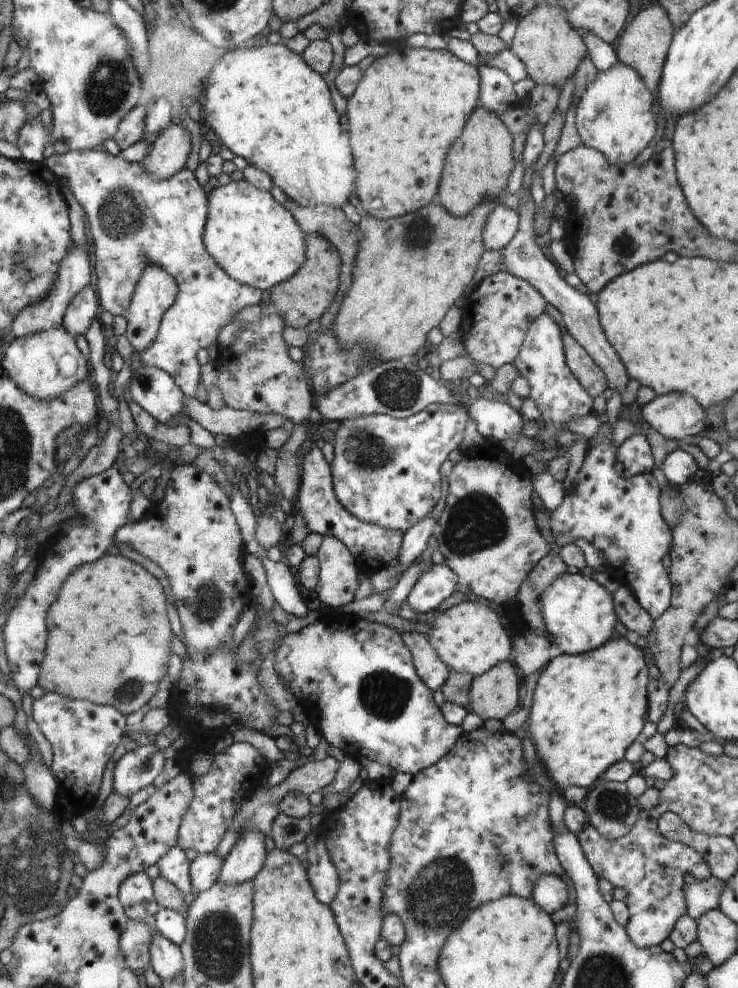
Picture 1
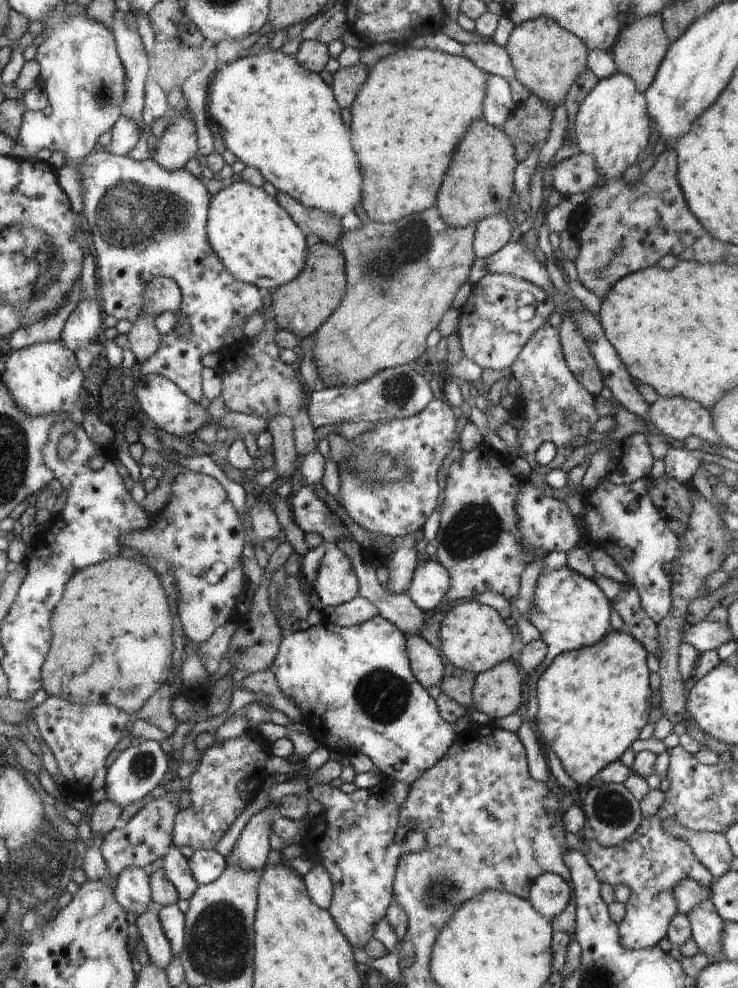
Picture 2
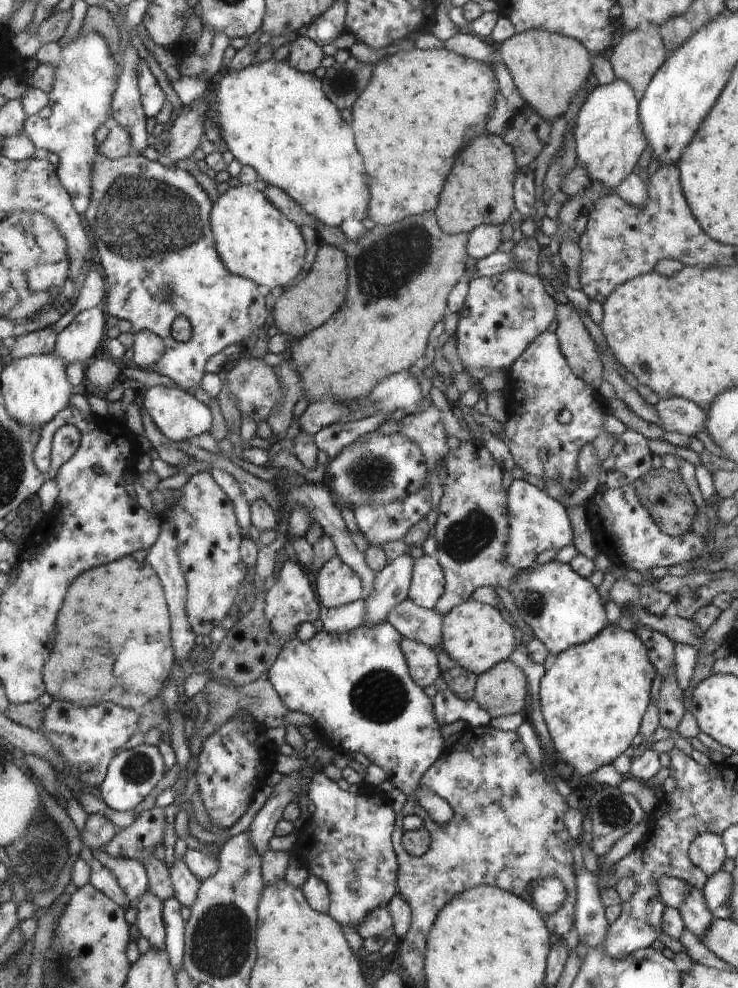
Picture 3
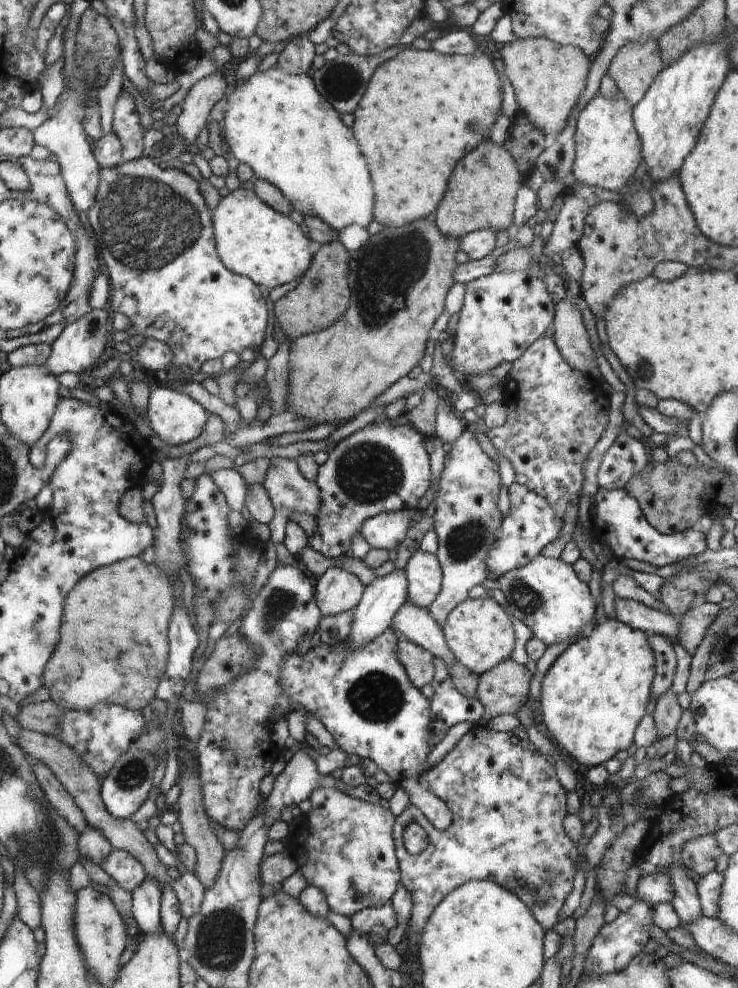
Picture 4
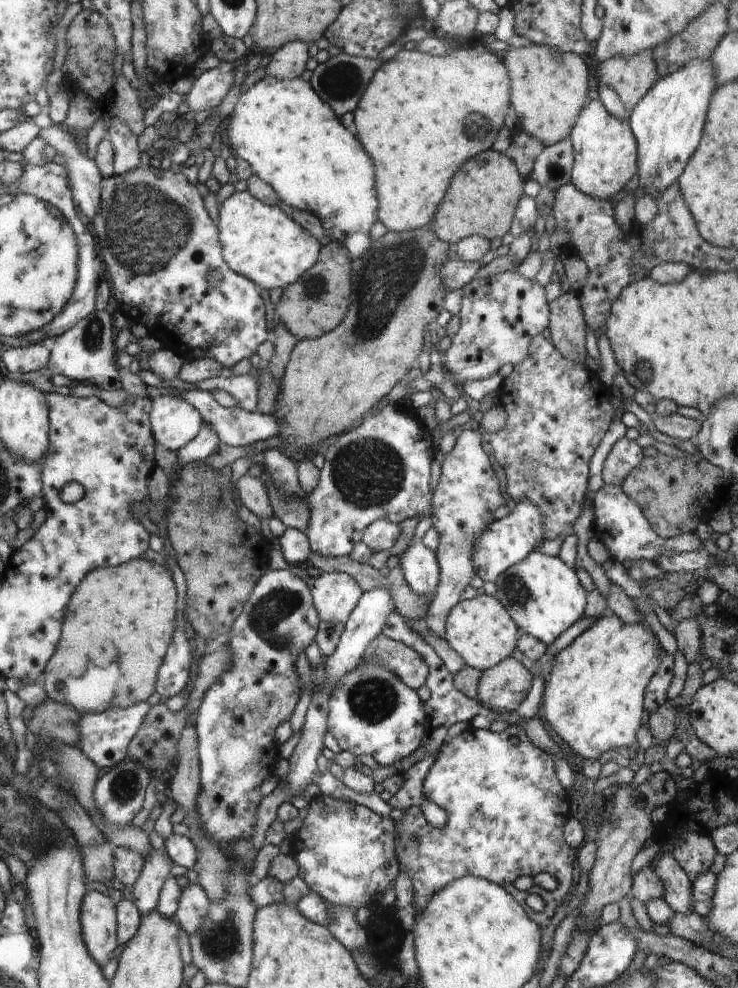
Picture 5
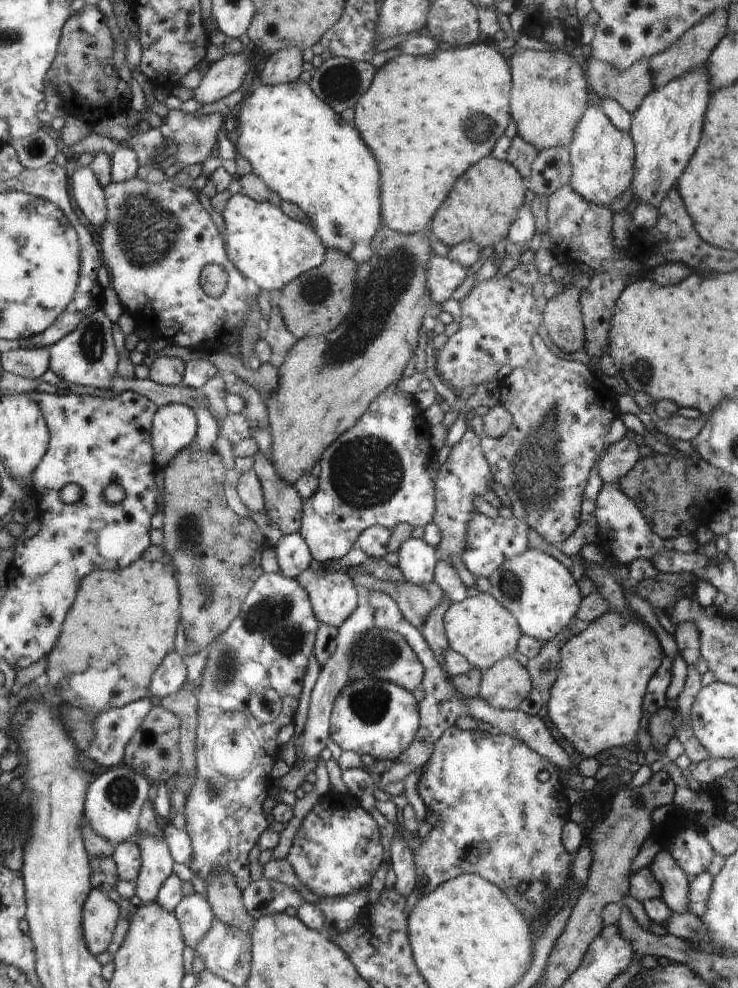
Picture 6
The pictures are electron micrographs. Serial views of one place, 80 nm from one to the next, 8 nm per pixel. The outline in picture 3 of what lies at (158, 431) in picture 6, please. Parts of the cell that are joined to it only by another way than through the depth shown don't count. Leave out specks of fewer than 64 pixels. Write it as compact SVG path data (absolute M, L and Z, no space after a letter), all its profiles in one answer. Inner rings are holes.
M156 385L144 390L140 400L150 412L157 428L169 441L195 441L199 434L208 432L211 427L212 413L208 406L196 400L186 391L172 388L172 386Z

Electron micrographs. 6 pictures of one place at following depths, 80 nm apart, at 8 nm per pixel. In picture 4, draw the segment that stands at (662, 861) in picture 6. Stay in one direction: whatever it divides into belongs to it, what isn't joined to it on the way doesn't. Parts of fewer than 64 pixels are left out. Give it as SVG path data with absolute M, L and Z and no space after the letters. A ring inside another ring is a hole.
M678 863L677 865L670 865L664 874L670 877L671 888L673 889L670 903L682 924L692 922L692 919L702 915L697 886L687 870Z

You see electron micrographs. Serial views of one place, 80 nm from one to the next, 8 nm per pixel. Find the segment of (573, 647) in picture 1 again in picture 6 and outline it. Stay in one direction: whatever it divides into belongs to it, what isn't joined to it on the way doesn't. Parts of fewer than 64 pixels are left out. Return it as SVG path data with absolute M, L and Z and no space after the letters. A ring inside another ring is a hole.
M533 548L494 569L487 579L491 584L489 593L518 619L524 636L534 637L542 644L570 622L580 602L579 586L574 584L570 572L556 558Z

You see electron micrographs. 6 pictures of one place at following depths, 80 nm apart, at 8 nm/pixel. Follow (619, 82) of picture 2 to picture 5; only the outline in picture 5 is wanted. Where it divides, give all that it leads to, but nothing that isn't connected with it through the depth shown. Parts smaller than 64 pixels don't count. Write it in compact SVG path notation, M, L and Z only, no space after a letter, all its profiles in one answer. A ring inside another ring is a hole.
M600 99L591 100L581 110L581 116L573 126L570 140L573 146L574 164L571 183L585 195L606 200L606 196L620 192L626 182L636 174L636 141L628 122L614 118Z

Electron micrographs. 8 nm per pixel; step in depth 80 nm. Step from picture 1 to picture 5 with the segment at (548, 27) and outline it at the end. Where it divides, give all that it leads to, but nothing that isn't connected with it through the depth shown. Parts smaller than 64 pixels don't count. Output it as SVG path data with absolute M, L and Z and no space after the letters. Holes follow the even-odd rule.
M534 44L510 48L504 53L512 84L512 106L518 116L518 130L543 144L554 144L571 136L590 90L588 66L582 62L582 58L576 53L570 53L570 60L564 56L566 54L558 52L557 48Z

